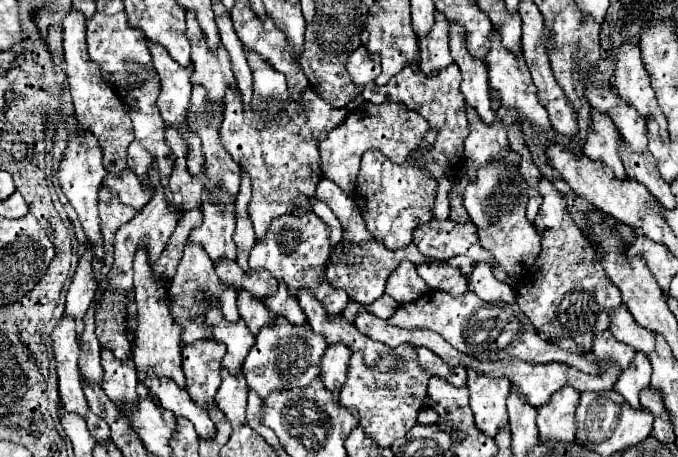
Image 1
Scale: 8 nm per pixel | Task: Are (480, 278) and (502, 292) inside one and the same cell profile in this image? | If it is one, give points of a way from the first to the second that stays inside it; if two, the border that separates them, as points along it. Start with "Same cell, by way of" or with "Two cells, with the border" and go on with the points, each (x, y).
Same cell, by way of (480, 276)

